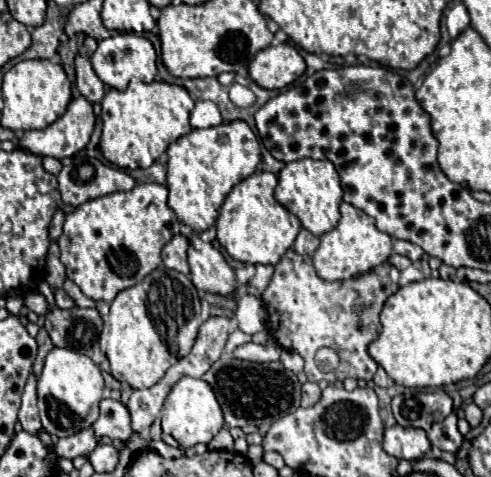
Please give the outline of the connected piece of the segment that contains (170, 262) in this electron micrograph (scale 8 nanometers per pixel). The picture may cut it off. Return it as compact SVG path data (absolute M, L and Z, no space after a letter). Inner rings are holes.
M184 233L174 235L174 239L162 249L164 265L168 269L174 269L174 271L180 271L180 273L188 275L190 273L190 269L188 269L188 255L186 255L188 245L190 245L190 241L188 241L188 237Z

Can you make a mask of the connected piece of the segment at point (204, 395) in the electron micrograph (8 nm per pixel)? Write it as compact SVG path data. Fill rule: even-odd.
M184 377L172 387L170 395L164 401L164 413L162 413L162 431L164 433L172 435L182 447L192 447L196 443L210 443L222 427L224 427L222 409L216 401L212 387L206 381Z

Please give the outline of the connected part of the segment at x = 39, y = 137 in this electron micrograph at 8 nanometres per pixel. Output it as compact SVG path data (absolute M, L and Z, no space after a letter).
M78 97L78 99L72 99L72 103L68 105L66 113L58 121L54 121L52 125L48 125L46 129L26 131L20 137L20 147L24 151L40 155L40 157L56 157L56 159L72 157L74 153L78 153L80 149L84 149L88 145L90 135L94 131L94 123L96 123L96 117L94 117L92 105L84 97Z

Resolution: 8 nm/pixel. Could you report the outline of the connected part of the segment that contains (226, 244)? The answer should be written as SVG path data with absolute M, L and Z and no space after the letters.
M254 173L242 183L238 183L226 197L220 215L216 219L216 239L236 261L250 265L276 265L280 257L294 245L294 239L300 231L300 221L284 209L274 199L274 187L278 185L276 175L272 173Z

